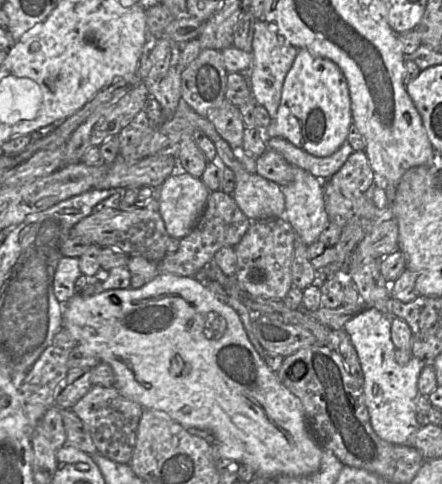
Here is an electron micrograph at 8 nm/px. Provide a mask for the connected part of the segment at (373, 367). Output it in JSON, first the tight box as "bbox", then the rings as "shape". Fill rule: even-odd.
{"bbox":[343,306,426,445],"shape":[[[367,306],[347,321],[343,329],[348,333],[361,364],[364,402],[373,430],[381,439],[391,444],[403,445],[408,444],[410,436],[421,427],[416,419],[416,398],[420,395],[417,385],[426,363],[414,356],[405,365],[396,362],[391,326],[391,317],[374,306]]]}

